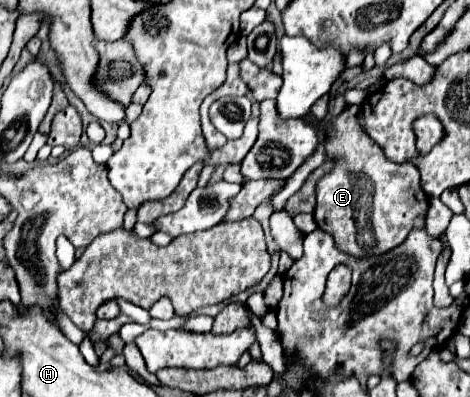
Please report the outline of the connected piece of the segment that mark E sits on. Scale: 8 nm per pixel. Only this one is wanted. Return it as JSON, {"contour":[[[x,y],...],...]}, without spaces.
{"contour":[[[349,106],[325,126],[325,134],[327,134],[325,162],[331,160],[333,168],[321,180],[317,180],[317,186],[315,186],[317,206],[313,214],[315,214],[317,226],[333,234],[337,246],[343,252],[351,256],[377,256],[399,246],[407,238],[411,228],[425,226],[429,198],[423,194],[423,188],[419,184],[419,170],[415,170],[415,166],[411,166],[409,162],[405,164],[387,162],[379,146],[375,146],[375,142],[371,142],[371,138],[363,134],[363,128],[359,126],[359,118],[361,118],[361,106]]]}

